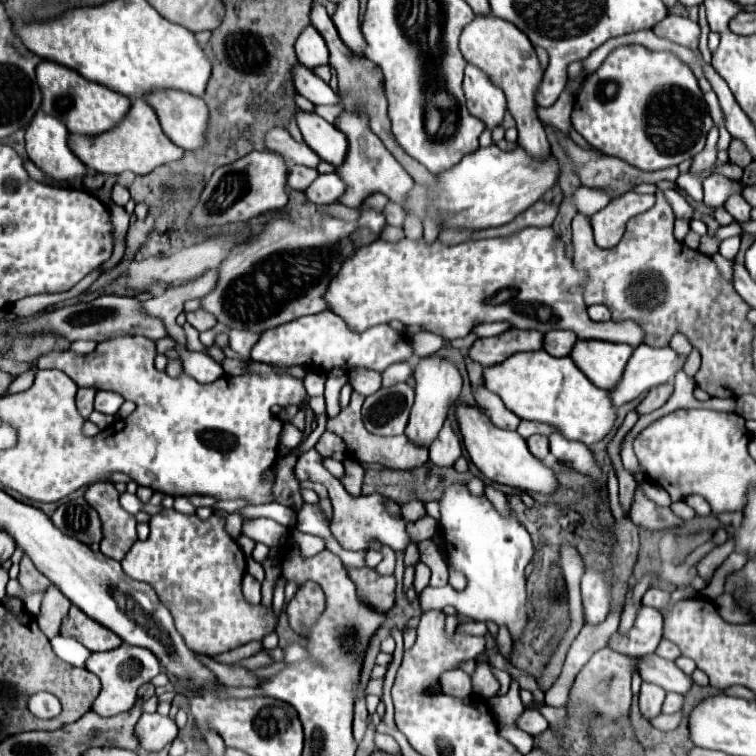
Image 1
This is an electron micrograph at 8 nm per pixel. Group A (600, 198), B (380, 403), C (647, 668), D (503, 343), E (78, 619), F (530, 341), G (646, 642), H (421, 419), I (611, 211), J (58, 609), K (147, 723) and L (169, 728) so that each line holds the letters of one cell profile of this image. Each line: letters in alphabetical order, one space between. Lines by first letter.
A
B
C
D F
E
G
H
I
J
K L

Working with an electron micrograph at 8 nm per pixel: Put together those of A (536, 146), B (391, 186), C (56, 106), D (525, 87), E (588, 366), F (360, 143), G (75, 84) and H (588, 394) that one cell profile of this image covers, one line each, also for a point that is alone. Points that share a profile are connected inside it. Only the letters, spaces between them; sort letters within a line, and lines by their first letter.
A D
B F
C G
E
H

